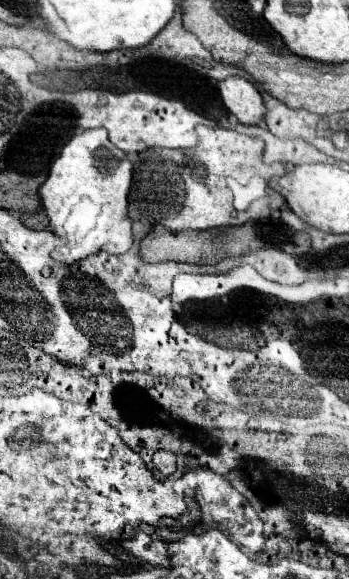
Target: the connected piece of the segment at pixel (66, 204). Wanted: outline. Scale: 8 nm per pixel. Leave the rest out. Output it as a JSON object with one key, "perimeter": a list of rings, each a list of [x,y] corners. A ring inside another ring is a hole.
{"perimeter":[[[92,128],[78,132],[60,152],[56,162],[50,168],[50,174],[46,182],[40,186],[40,198],[46,208],[48,220],[52,224],[52,232],[66,240],[66,246],[58,250],[58,254],[52,254],[54,260],[60,260],[64,264],[72,264],[76,260],[82,260],[84,256],[96,254],[96,252],[112,252],[112,254],[124,254],[132,248],[134,236],[132,236],[132,220],[128,218],[128,192],[132,186],[132,162],[128,160],[126,152],[116,148],[108,140],[106,128]]]}

